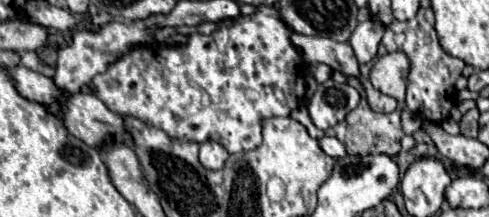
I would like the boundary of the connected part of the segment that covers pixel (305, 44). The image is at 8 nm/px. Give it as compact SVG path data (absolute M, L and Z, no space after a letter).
M290 31L290 39L306 63L326 63L348 77L358 77L358 63L354 61L354 51L348 43L338 43L328 37L308 37L296 31Z

